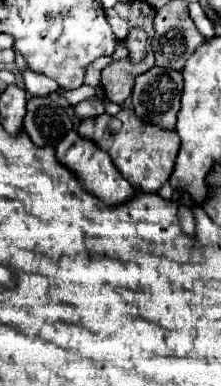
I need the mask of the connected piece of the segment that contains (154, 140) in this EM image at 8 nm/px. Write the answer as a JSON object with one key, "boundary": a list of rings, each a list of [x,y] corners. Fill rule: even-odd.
{"boundary":[[[122,108],[116,116],[100,114],[94,118],[82,120],[78,128],[80,136],[94,140],[100,148],[110,152],[120,174],[136,188],[144,192],[158,192],[160,186],[170,178],[176,154],[180,150],[180,136],[176,130],[156,128],[154,124],[142,122],[134,110]]]}

